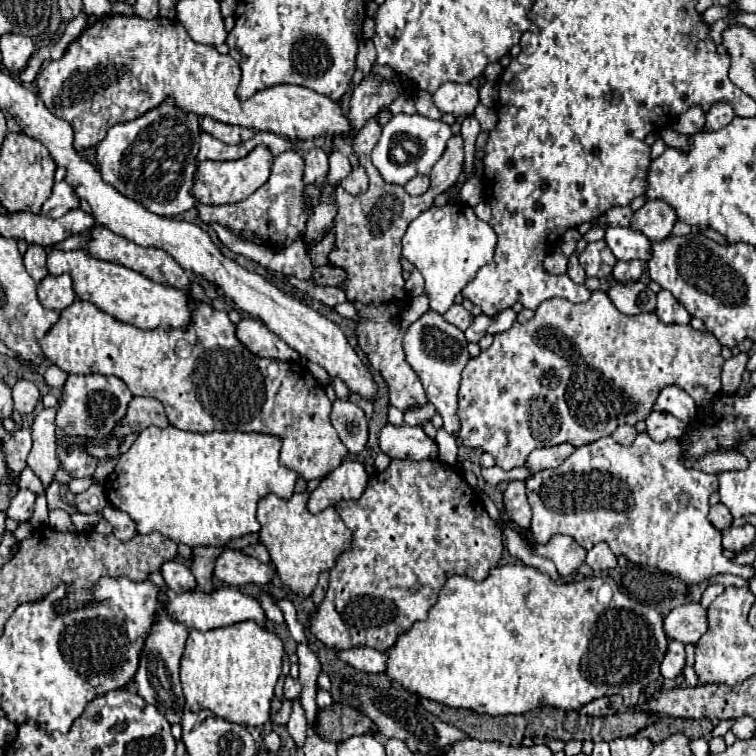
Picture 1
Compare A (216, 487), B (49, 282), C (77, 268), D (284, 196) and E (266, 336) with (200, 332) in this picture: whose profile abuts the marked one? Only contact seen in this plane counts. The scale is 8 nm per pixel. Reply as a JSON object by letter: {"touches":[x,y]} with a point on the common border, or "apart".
{"A":{"touches":[244,432]},"B":{"touches":[67,306]},"C":{"touches":[134,324]},"D":"apart","E":{"touches":[260,356]}}

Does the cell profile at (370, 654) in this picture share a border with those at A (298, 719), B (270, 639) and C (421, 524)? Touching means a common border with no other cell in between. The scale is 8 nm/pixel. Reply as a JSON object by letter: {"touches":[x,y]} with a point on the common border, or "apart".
{"A":"apart","B":"apart","C":{"touches":[364,645]}}

